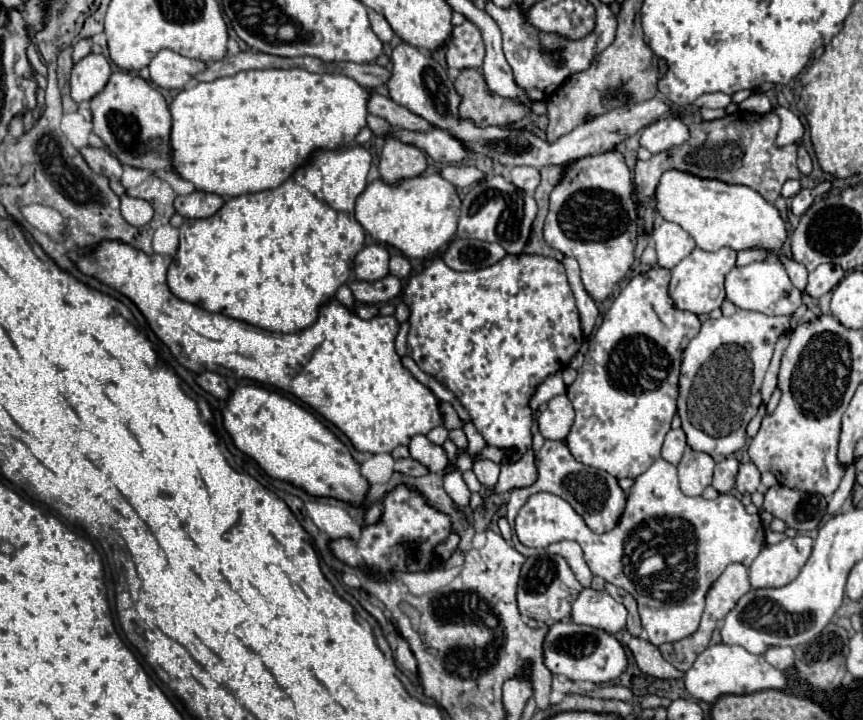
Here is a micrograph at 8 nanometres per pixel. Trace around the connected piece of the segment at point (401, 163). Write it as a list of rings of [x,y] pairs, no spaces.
[[[388,136],[380,154],[380,176],[382,180],[396,184],[402,178],[418,176],[426,168],[426,156],[420,148],[404,144],[394,136]]]

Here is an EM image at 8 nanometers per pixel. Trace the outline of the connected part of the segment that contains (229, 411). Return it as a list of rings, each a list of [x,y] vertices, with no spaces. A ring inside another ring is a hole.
[[[240,384],[232,388],[226,400],[222,422],[236,448],[254,458],[268,476],[300,486],[312,496],[332,496],[352,504],[364,500],[368,480],[360,474],[350,450],[314,414],[282,394],[254,384]]]

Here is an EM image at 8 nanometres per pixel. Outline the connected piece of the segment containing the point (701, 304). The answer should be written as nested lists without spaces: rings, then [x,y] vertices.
[[[696,248],[680,264],[672,268],[672,278],[668,286],[668,296],[678,310],[688,310],[696,316],[710,314],[724,302],[724,276],[734,268],[736,252],[732,248],[720,248],[718,252],[706,252]]]

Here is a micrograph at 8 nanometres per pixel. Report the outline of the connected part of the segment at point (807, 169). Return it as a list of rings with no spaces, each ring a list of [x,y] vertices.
[[[802,144],[799,145],[797,164],[803,175],[809,175],[812,172],[812,159]]]

